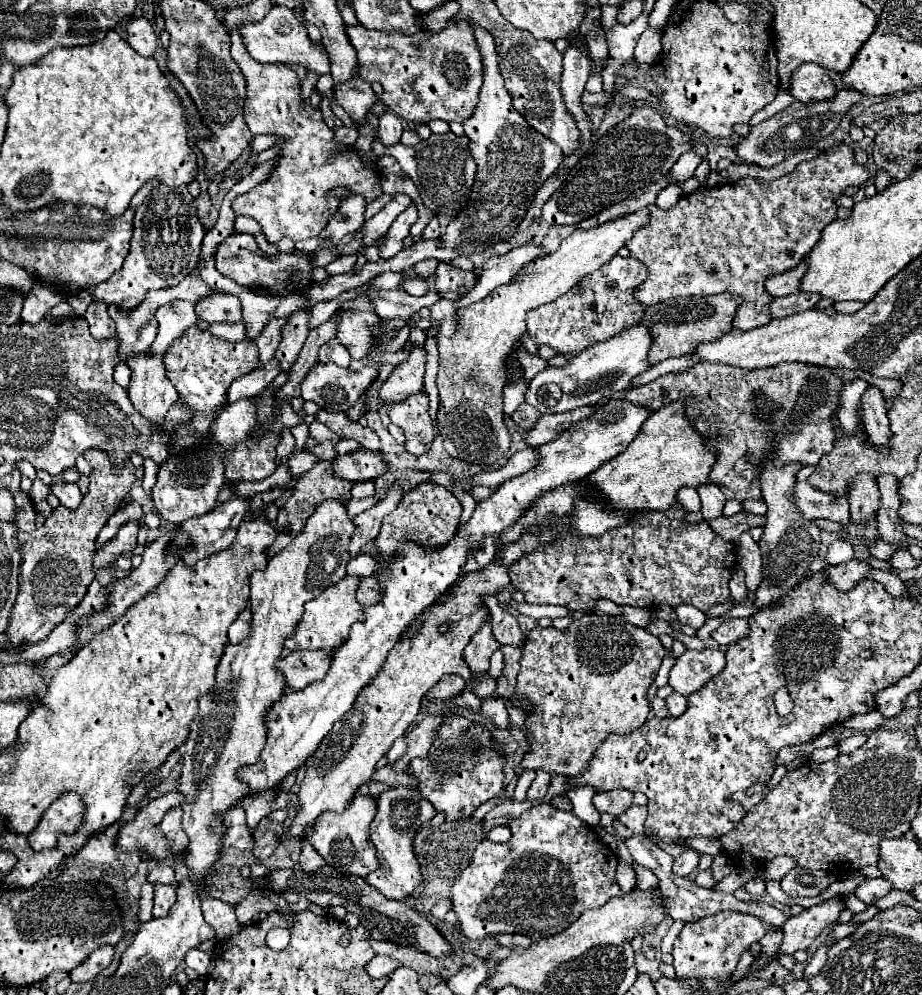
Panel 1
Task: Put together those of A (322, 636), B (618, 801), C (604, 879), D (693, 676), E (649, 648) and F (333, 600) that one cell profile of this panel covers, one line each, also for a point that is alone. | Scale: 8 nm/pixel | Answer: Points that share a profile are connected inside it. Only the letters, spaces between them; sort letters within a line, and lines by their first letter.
A F
B
C
D
E

